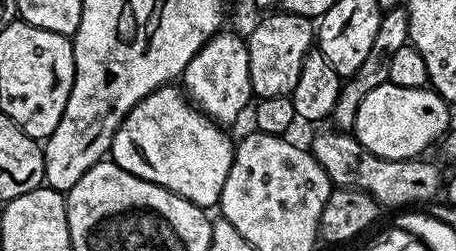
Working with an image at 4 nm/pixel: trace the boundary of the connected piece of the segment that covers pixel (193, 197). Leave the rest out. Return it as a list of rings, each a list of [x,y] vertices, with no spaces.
[[[165,86],[142,98],[133,106],[130,114],[126,114],[112,139],[110,159],[122,170],[162,186],[200,208],[212,210],[219,205],[222,186],[226,186],[226,174],[230,174],[234,151],[233,141],[228,141],[223,131],[227,132],[217,121],[208,119],[199,108],[193,106],[179,87]]]

